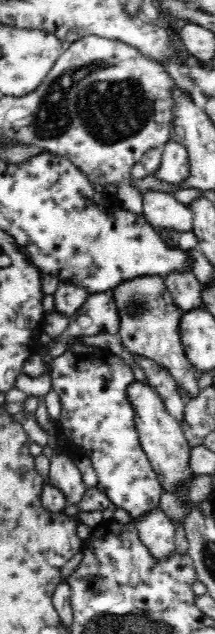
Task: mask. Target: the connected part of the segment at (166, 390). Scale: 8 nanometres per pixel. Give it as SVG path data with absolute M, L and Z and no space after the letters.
M134 354L133 358L143 368L147 384L160 395L167 411L182 424L184 422L184 408L186 408L187 400L182 399L174 377L165 368L162 368L157 362L149 358Z

